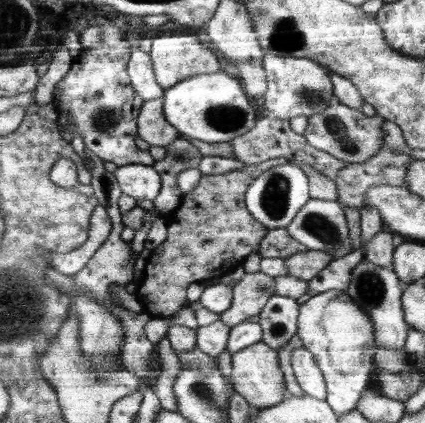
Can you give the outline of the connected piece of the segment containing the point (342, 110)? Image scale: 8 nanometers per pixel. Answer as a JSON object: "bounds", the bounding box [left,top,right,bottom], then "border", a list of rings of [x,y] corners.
{"bounds":[302,103,384,164],"border":[[[341,103],[329,104],[323,111],[308,117],[308,124],[302,136],[309,145],[330,152],[335,159],[359,164],[373,157],[382,148],[384,120],[380,115],[370,117],[363,114],[361,109],[347,107]]]}

